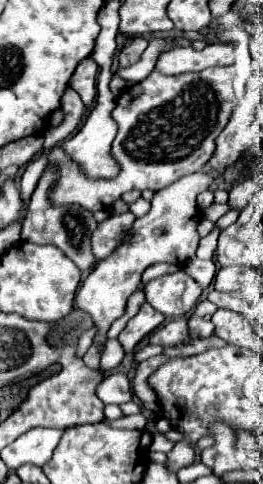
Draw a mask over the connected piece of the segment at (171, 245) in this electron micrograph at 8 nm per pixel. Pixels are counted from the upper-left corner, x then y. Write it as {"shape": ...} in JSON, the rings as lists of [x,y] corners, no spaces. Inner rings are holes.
{"shape":[[[194,172],[190,176],[182,176],[168,188],[162,188],[154,194],[152,198],[152,208],[146,216],[136,218],[128,238],[122,240],[122,244],[106,256],[106,260],[100,260],[94,264],[90,274],[86,276],[84,284],[80,284],[78,294],[76,294],[76,308],[82,312],[88,312],[98,328],[98,334],[94,336],[94,344],[102,346],[100,352],[104,352],[106,344],[106,332],[114,320],[118,320],[124,310],[130,294],[140,286],[140,276],[142,272],[158,262],[174,264],[174,266],[184,266],[188,260],[194,258],[200,236],[196,232],[198,220],[200,220],[200,210],[196,206],[196,196],[198,192],[206,190],[208,184],[218,178],[220,174],[200,174]]]}

